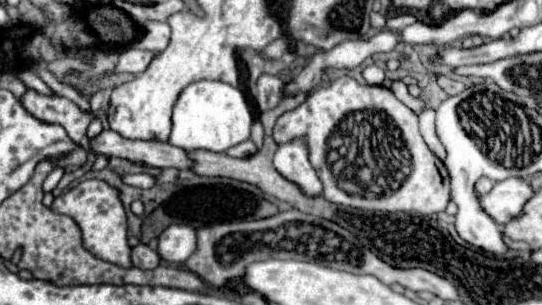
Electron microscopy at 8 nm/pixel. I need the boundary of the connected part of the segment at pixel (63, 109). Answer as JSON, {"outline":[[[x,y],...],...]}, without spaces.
{"outline":[[[27,89],[27,93],[21,97],[21,105],[35,119],[39,119],[43,123],[61,125],[67,131],[67,135],[69,135],[69,139],[73,143],[81,141],[81,137],[87,131],[87,125],[93,119],[91,113],[81,111],[69,99],[63,99],[63,97],[45,97],[45,95],[39,95],[33,89]]]}

